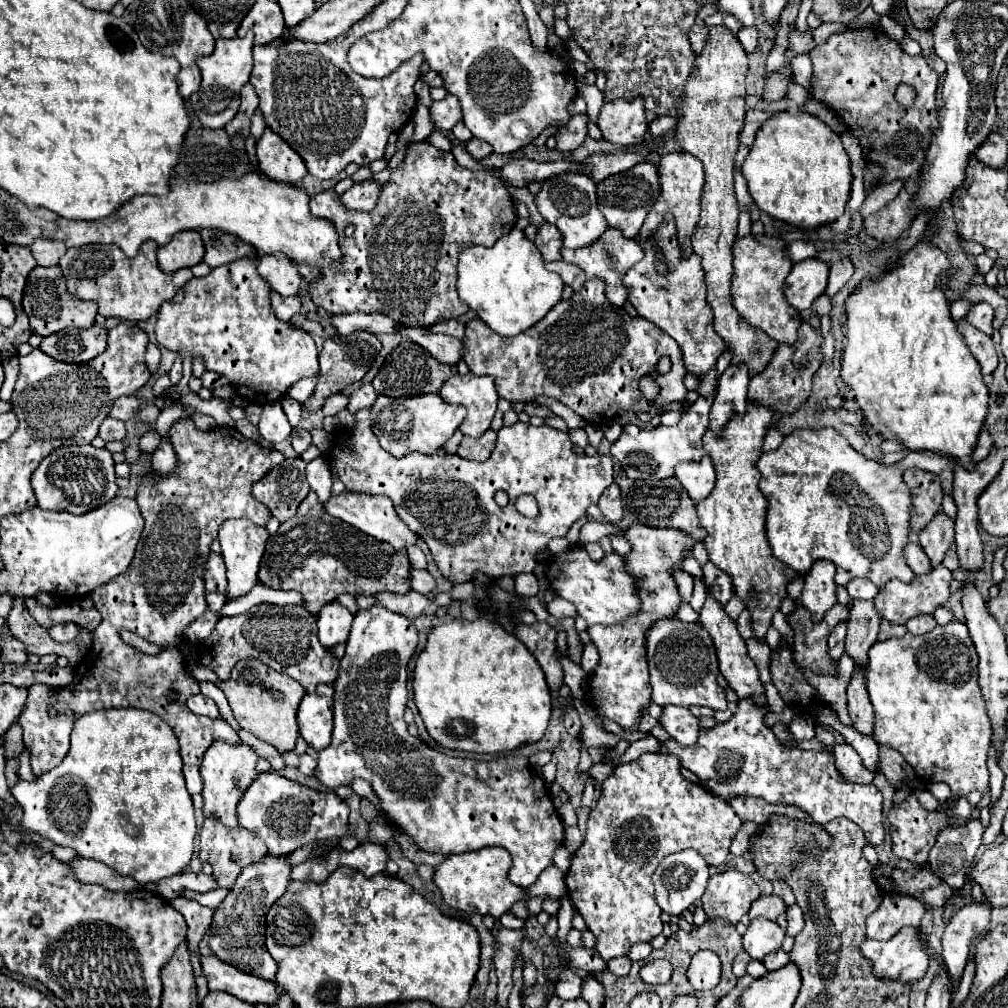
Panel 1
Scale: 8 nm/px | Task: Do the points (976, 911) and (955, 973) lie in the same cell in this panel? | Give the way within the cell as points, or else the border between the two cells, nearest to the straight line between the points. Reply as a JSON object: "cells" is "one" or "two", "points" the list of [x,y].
{"cells":"one","points":[[961,949]]}

